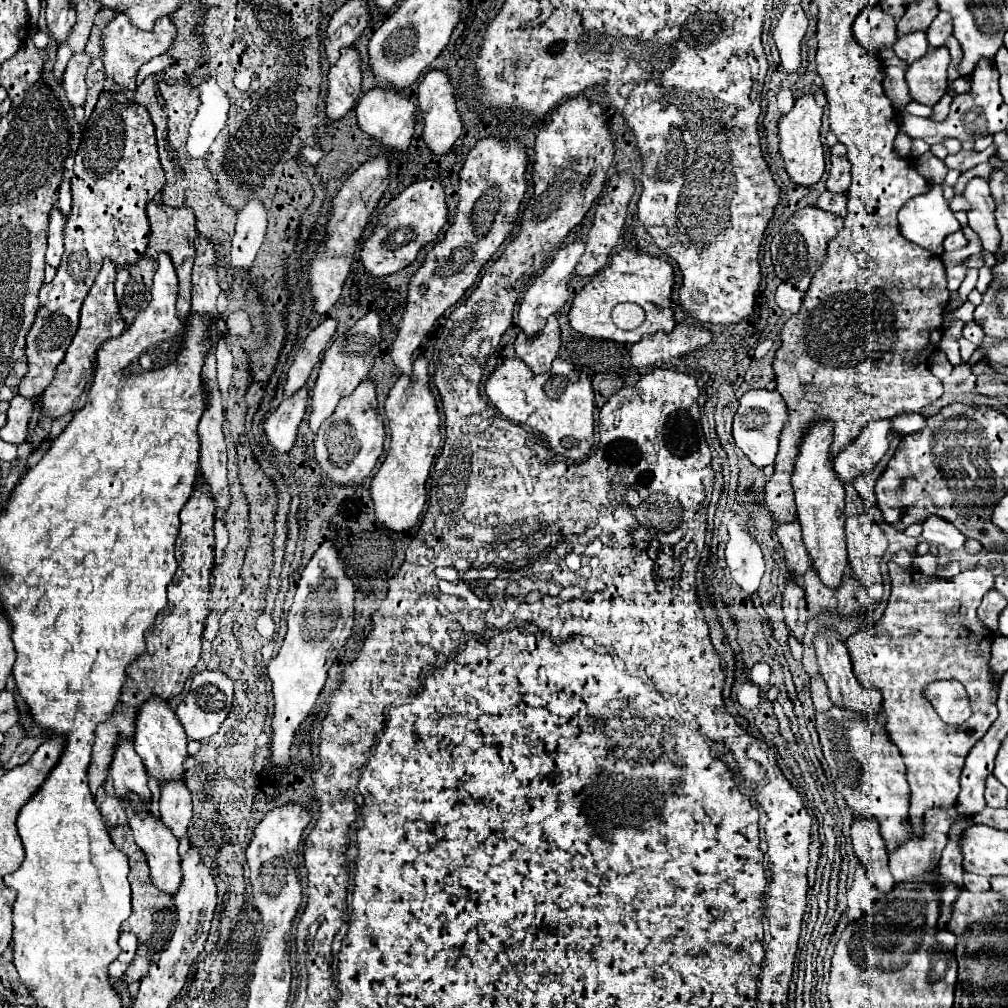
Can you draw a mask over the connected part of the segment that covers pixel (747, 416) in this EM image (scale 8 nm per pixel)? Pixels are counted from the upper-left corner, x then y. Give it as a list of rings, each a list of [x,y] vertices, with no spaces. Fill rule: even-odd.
[[[748,390],[740,398],[738,412],[734,416],[734,442],[758,468],[774,464],[778,454],[780,430],[786,424],[786,404],[776,390]]]

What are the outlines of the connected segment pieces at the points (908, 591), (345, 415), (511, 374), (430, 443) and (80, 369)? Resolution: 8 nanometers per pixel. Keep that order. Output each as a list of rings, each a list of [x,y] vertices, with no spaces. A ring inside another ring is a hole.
[[[888,562],[888,570],[892,580],[892,592],[882,618],[876,626],[858,628],[846,640],[846,646],[852,658],[856,678],[864,686],[878,688],[882,692],[882,712],[886,716],[886,728],[890,740],[902,752],[906,764],[906,776],[910,784],[910,820],[914,830],[922,832],[922,816],[928,808],[948,808],[958,800],[958,776],[962,772],[964,758],[998,718],[998,708],[994,706],[994,698],[998,696],[998,682],[990,672],[990,652],[994,636],[990,636],[990,630],[986,630],[986,626],[978,622],[976,614],[982,596],[994,588],[994,574],[984,566],[972,566],[970,570],[964,570],[952,580],[926,577],[926,586],[922,586],[918,582],[918,578],[922,576],[914,570],[904,570],[896,562]],[[936,680],[958,680],[964,684],[972,704],[972,716],[962,726],[946,726],[946,722],[942,722],[938,714],[934,714],[930,702],[922,698],[924,686]]]
[[[364,380],[350,396],[342,398],[336,406],[336,412],[326,420],[314,442],[314,458],[322,472],[344,488],[360,484],[376,466],[378,456],[384,450],[384,424],[378,414],[376,390],[370,380]]]
[[[510,358],[486,380],[486,394],[502,416],[538,432],[550,450],[562,458],[582,462],[590,456],[594,446],[594,392],[590,378],[574,370],[570,362],[556,360],[550,374],[536,376],[520,358]]]
[[[418,358],[410,376],[400,376],[392,386],[384,402],[388,428],[390,428],[390,450],[372,478],[370,498],[374,514],[380,524],[392,532],[408,532],[418,522],[426,504],[426,478],[430,474],[434,454],[440,446],[440,416],[428,384],[428,362]]]
[[[104,260],[100,274],[96,276],[92,290],[88,292],[88,296],[82,304],[78,332],[74,334],[74,340],[72,340],[64,360],[58,364],[54,380],[50,382],[50,386],[40,396],[40,400],[42,400],[40,418],[58,418],[58,416],[64,416],[64,414],[72,414],[76,410],[76,402],[80,400],[86,384],[90,382],[90,378],[94,374],[94,362],[92,360],[96,360],[96,350],[108,338],[122,334],[124,320],[120,318],[116,296],[114,296],[114,278],[116,278],[116,266],[110,260]]]

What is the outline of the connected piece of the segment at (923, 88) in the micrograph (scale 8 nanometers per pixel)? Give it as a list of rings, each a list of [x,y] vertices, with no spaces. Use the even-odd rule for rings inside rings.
[[[940,46],[938,50],[930,48],[918,62],[910,64],[910,68],[906,70],[906,82],[910,88],[910,96],[920,104],[934,106],[948,88],[948,64],[950,64],[950,50],[946,46]]]

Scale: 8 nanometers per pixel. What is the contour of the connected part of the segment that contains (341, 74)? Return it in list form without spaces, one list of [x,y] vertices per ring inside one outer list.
[[[348,46],[340,50],[338,62],[328,72],[328,94],[326,94],[326,116],[328,120],[340,120],[346,116],[356,100],[360,98],[362,72],[356,48]]]

